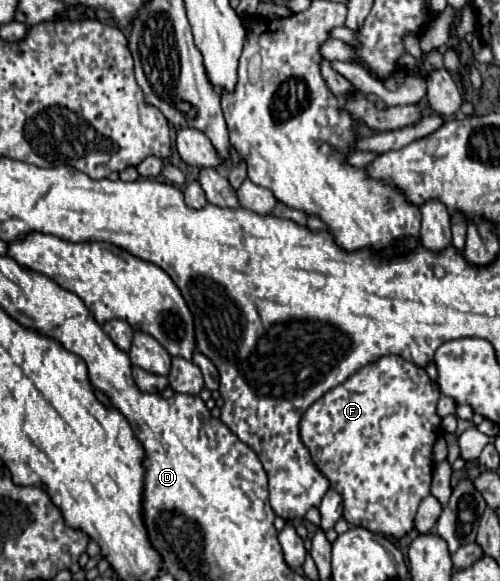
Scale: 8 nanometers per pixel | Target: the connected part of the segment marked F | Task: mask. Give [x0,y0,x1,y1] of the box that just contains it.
[301,355,441,537]

